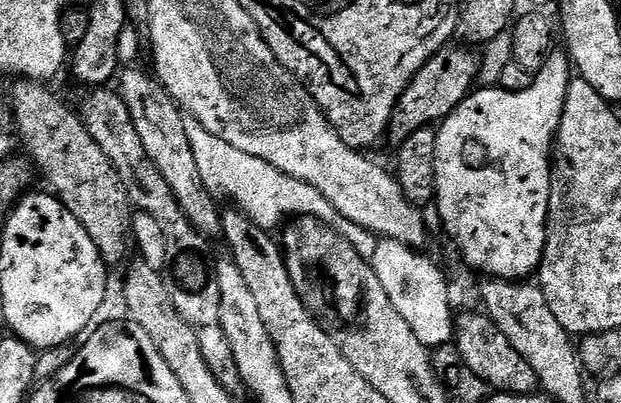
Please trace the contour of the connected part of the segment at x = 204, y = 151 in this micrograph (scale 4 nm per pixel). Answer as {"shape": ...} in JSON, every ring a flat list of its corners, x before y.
{"shape":[[185,114,183,121,203,187,215,198,232,199,242,212,253,218,253,222,262,224,265,219,277,219,281,224,287,215,317,219,321,223,342,218,334,205,314,186,298,181,261,158,253,157,227,144,210,133,192,115]]}

